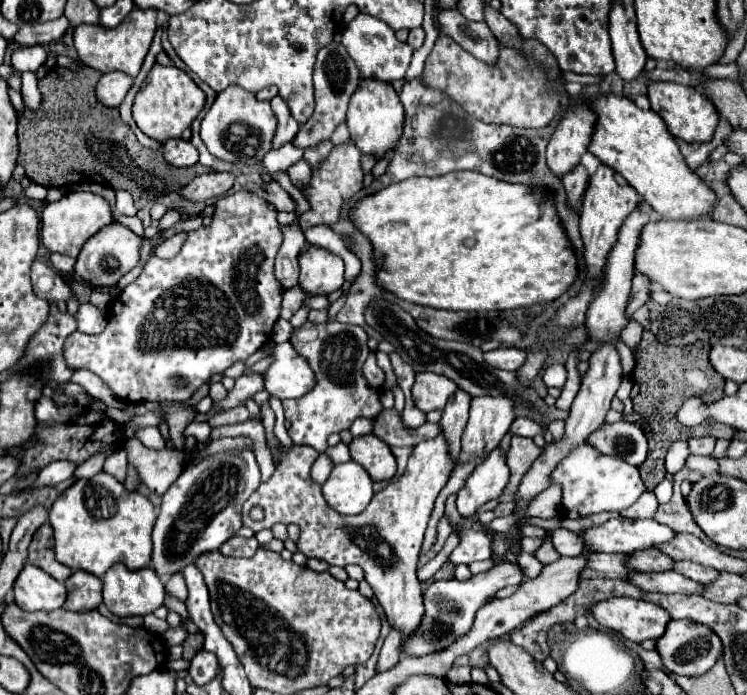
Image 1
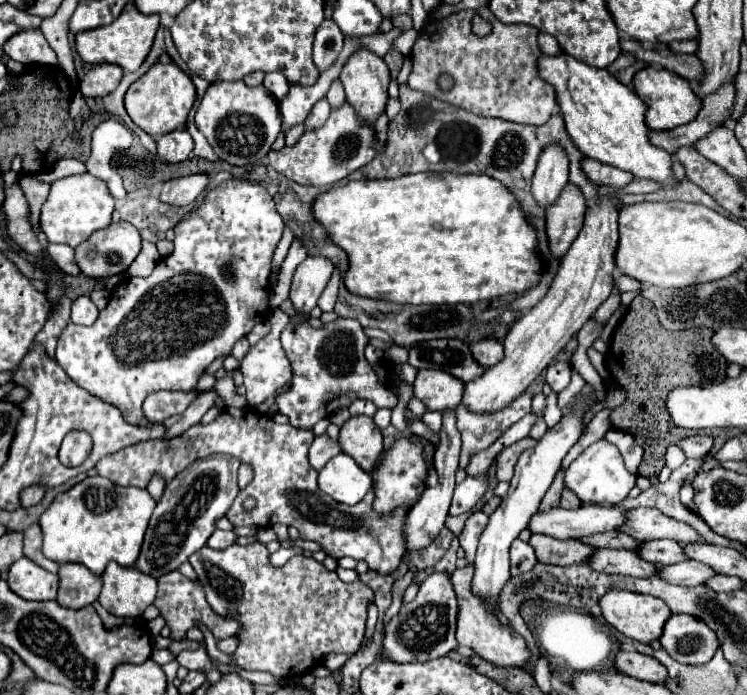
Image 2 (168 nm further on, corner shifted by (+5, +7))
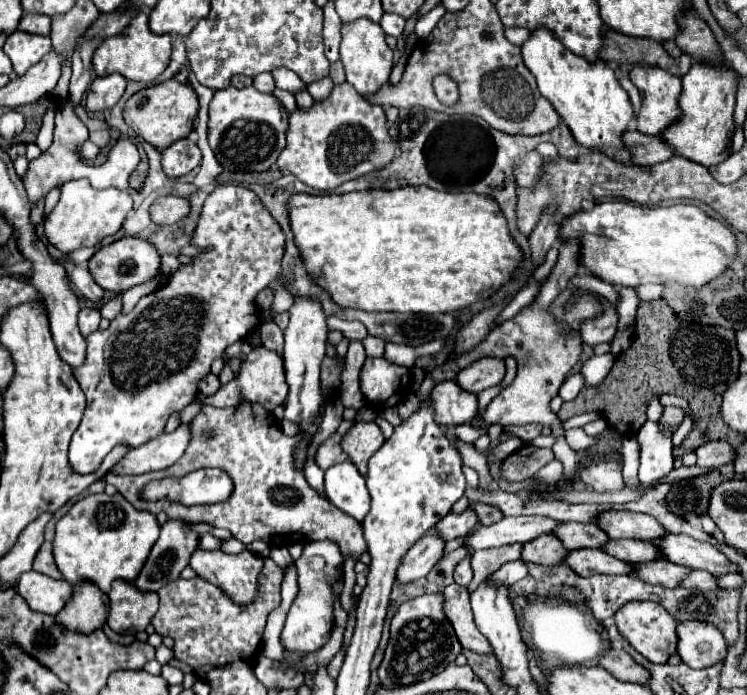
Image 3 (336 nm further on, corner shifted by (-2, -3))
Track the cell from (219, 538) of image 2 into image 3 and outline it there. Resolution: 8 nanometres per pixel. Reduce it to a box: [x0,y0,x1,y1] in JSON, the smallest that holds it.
[199,534,223,550]

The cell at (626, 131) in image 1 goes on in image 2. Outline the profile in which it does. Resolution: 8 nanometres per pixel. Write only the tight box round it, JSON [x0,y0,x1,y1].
[536,52,678,188]

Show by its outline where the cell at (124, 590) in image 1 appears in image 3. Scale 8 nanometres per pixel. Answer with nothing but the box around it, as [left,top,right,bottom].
[107,580,159,632]

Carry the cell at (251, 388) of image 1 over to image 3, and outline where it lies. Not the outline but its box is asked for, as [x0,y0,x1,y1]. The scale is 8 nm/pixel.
[115,424,191,474]

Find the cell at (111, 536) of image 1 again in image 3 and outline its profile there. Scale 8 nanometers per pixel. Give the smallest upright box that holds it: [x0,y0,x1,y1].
[53,492,159,592]

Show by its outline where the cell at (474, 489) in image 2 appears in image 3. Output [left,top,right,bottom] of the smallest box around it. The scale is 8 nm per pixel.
[437,508,477,540]

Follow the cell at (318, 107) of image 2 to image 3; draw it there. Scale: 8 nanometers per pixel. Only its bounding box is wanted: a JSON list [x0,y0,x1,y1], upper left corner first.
[307,78,333,102]

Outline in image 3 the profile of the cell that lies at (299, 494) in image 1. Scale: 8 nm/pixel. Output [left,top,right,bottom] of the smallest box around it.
[105,402,367,560]

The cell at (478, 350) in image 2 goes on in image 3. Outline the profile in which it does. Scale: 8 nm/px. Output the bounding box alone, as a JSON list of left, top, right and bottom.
[457,358,505,394]

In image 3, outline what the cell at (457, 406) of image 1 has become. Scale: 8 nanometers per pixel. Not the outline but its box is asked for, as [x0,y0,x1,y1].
[397,530,445,582]

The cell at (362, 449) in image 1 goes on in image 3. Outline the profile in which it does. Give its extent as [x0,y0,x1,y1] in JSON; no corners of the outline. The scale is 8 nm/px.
[341,422,385,476]

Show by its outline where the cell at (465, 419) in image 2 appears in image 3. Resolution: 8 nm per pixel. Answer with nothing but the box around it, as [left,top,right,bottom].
[429,238,581,482]

